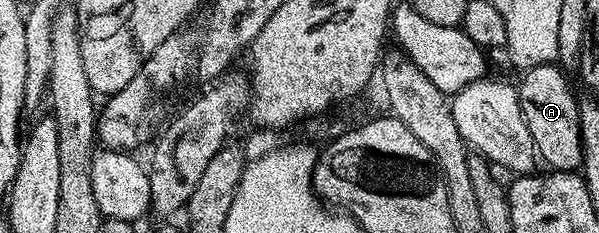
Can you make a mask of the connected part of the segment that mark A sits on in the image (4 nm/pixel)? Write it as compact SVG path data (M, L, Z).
M556 63L535 64L532 68L524 69L521 84L516 85L519 106L523 110L523 118L527 122L527 130L531 130L533 146L542 161L549 163L548 167L554 172L577 172L582 167L579 100L573 97L569 89L569 80L564 76Z

